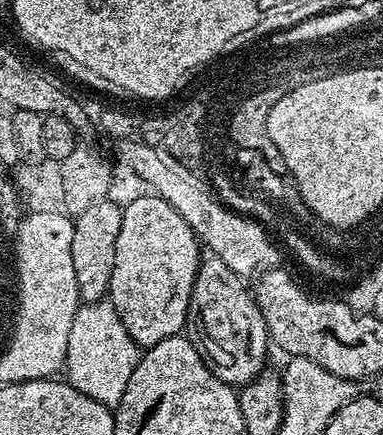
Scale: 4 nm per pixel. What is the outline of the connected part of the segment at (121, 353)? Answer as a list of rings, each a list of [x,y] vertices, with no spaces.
[[[111,299],[96,300],[93,304],[81,303],[74,318],[74,326],[70,326],[70,342],[66,346],[64,368],[68,372],[67,383],[86,394],[86,398],[94,398],[94,402],[102,402],[102,406],[114,410],[122,402],[122,394],[126,394],[126,382],[130,382],[130,374],[134,374],[134,366],[141,355],[140,345],[130,338],[126,326],[122,326],[122,318],[118,318]]]

